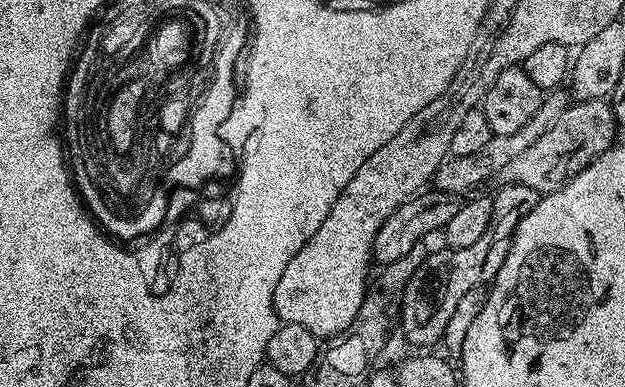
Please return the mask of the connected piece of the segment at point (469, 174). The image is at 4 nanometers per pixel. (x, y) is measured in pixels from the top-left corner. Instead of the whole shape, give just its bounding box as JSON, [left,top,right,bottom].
[434,91,569,194]

